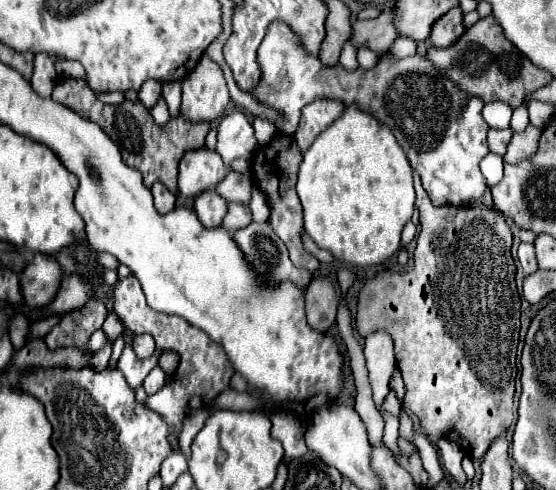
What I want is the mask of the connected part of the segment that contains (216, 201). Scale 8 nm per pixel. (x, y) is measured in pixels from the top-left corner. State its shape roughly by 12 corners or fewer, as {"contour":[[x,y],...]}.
{"contour":[[216,191],[194,199],[194,211],[208,229],[222,225],[228,203]]}

